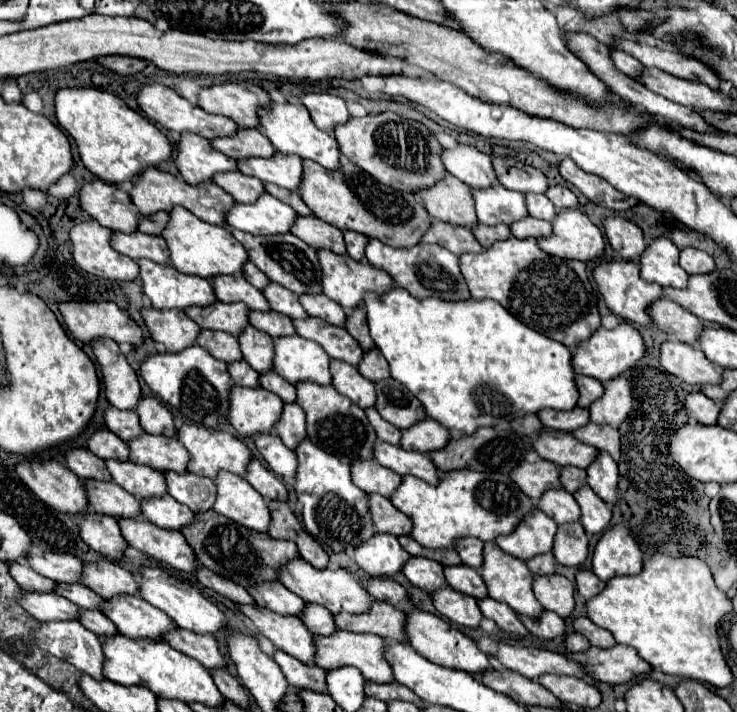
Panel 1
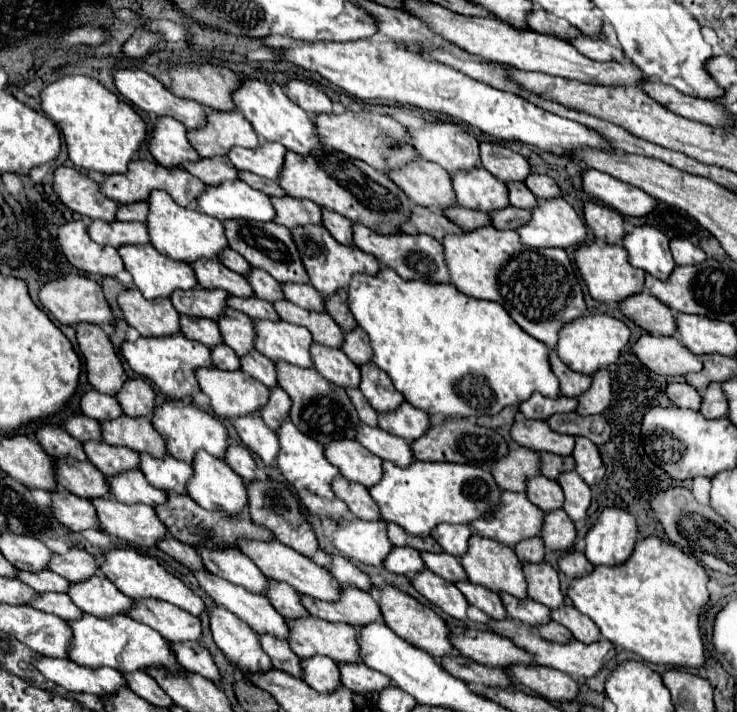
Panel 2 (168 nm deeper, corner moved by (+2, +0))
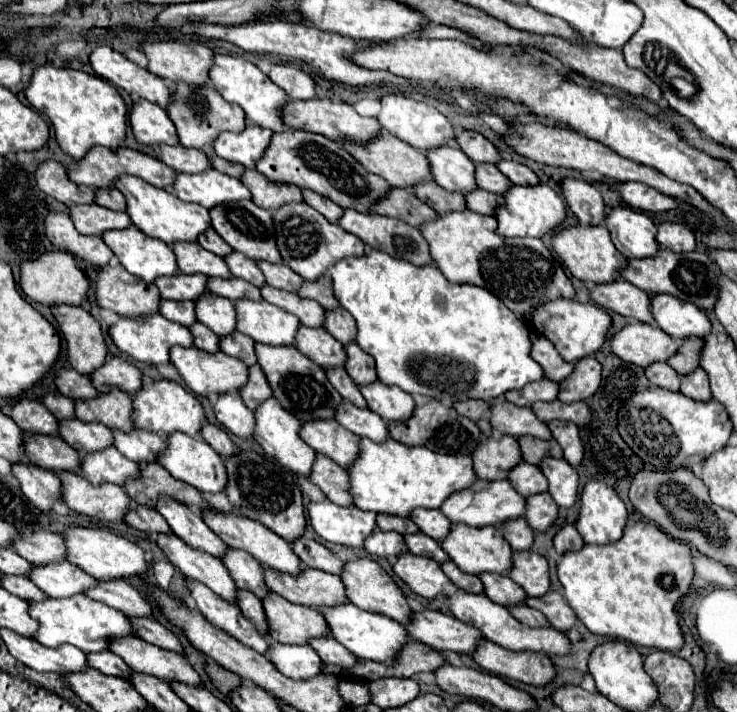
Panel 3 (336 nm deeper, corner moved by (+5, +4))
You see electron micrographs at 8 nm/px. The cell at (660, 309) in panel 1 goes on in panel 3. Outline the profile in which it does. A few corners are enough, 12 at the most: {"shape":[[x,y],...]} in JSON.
{"shape":[[626,280],[594,286],[592,300],[654,324],[650,296]]}

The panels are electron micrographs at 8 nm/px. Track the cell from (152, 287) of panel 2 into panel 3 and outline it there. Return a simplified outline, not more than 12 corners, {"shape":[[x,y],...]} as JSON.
{"shape":[[136,226],[106,232],[124,268],[146,284],[178,274],[174,250]]}

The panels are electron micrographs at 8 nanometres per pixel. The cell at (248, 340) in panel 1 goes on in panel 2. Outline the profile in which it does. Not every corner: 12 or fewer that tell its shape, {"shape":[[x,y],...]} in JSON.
{"shape":[[225,308],[217,320],[223,342],[243,356],[253,350],[249,316]]}

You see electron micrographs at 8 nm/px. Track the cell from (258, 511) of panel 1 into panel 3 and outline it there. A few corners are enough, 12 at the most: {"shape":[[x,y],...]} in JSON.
{"shape":[[168,438],[160,464],[200,492],[224,492],[222,456],[200,438]]}

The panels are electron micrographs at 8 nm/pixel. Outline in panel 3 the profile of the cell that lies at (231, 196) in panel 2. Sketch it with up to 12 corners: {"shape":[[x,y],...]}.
{"shape":[[214,168],[178,174],[180,200],[204,208],[252,198],[240,180]]}

